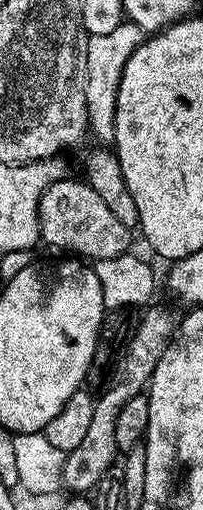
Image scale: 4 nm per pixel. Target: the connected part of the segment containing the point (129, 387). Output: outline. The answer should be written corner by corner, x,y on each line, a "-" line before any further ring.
152,308
145,310
147,313
143,315
139,325
137,322
136,328
129,338
129,341
131,340
130,346
127,347
122,362
120,362
121,357
117,362
112,384
101,394
103,397
99,396
95,400
92,420
84,439
73,451
66,454
66,462
62,472
62,489
71,494
89,494
100,483
104,471
108,471
108,467
112,467
119,460
120,452
116,443
116,421
120,416
121,408
133,396
140,395
149,386
150,377
156,371
156,363
160,363
160,355
164,355
166,344
174,336
174,331
178,327
179,314
174,314
170,309

